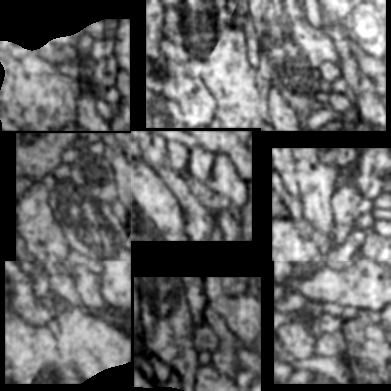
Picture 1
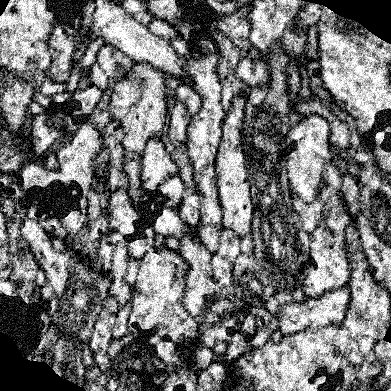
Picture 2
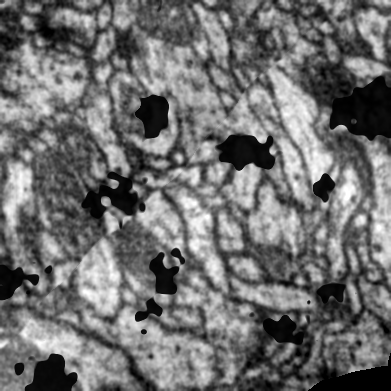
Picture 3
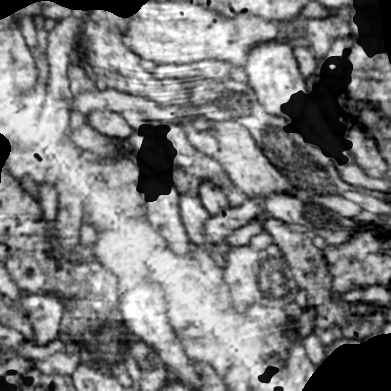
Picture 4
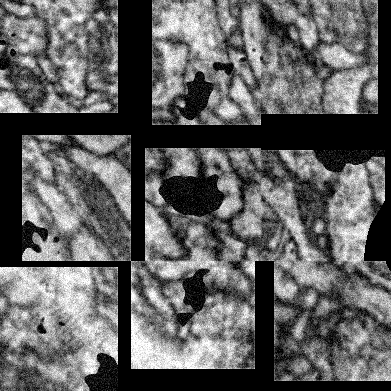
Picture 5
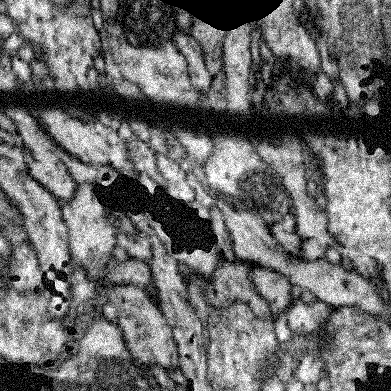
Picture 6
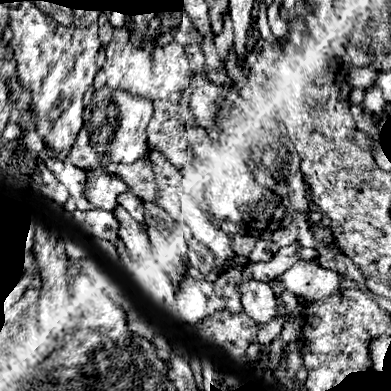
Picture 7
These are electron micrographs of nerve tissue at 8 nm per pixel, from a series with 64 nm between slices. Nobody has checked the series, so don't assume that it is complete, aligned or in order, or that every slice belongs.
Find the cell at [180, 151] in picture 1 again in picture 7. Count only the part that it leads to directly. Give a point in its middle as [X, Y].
[131, 203]

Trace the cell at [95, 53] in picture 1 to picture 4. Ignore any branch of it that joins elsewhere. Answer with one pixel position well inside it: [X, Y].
[315, 352]

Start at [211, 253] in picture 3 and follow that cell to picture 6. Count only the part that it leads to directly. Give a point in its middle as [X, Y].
[182, 189]

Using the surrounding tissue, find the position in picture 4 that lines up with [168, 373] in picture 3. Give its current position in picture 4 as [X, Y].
[160, 20]

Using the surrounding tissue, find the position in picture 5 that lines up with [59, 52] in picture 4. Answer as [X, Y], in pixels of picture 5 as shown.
[299, 352]

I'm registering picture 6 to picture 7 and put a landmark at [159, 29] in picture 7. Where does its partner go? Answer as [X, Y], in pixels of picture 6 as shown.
[149, 24]

